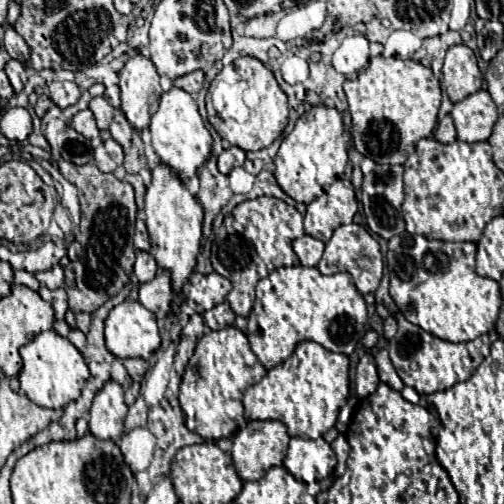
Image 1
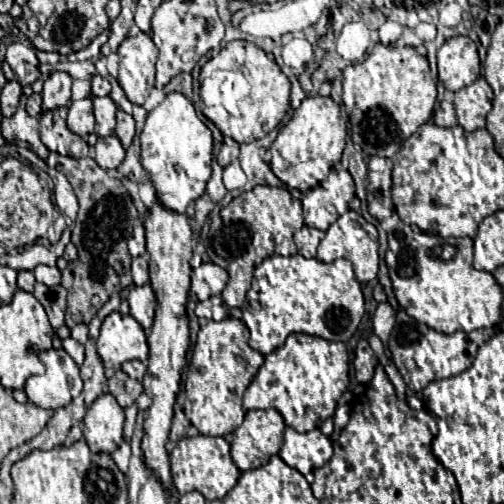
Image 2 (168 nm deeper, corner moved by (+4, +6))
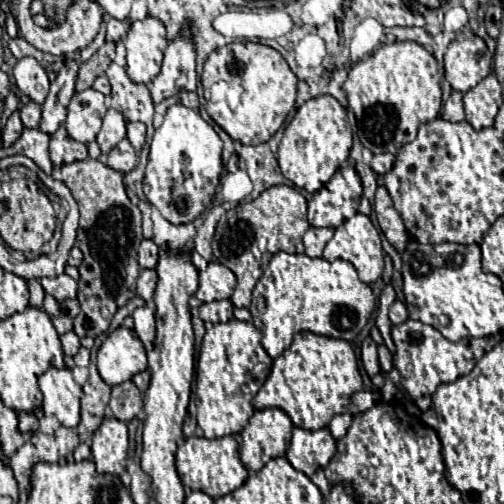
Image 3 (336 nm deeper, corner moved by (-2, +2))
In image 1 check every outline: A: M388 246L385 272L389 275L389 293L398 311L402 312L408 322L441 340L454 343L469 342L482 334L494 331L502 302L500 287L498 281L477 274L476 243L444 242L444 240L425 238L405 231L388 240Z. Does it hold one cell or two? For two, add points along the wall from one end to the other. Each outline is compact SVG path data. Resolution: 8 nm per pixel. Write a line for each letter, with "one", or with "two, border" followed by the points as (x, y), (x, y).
A: one

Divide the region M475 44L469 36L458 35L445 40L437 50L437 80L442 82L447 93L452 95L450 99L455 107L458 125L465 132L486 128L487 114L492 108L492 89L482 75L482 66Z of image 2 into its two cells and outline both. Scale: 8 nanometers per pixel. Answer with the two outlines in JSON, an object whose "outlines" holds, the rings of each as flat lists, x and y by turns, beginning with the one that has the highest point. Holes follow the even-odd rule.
{"outlines":[[[458,35,445,40,437,50,438,77,447,93,469,86,482,75,477,46,469,36]],[[483,75,452,94,450,99,455,107,458,125,465,132,486,128,487,114,492,108,492,96,491,86]]]}

